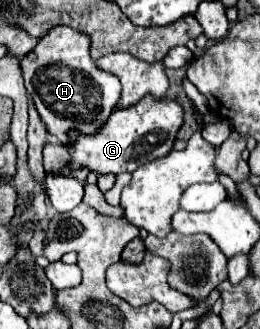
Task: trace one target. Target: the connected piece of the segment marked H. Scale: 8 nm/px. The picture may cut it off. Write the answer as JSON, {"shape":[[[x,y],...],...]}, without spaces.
{"shape":[[[56,26],[44,38],[38,40],[38,46],[22,58],[24,84],[34,100],[38,114],[60,144],[70,146],[70,130],[90,136],[98,134],[98,128],[110,118],[110,112],[118,108],[122,84],[110,74],[102,72],[90,56],[90,36],[78,32],[70,26]]]}

